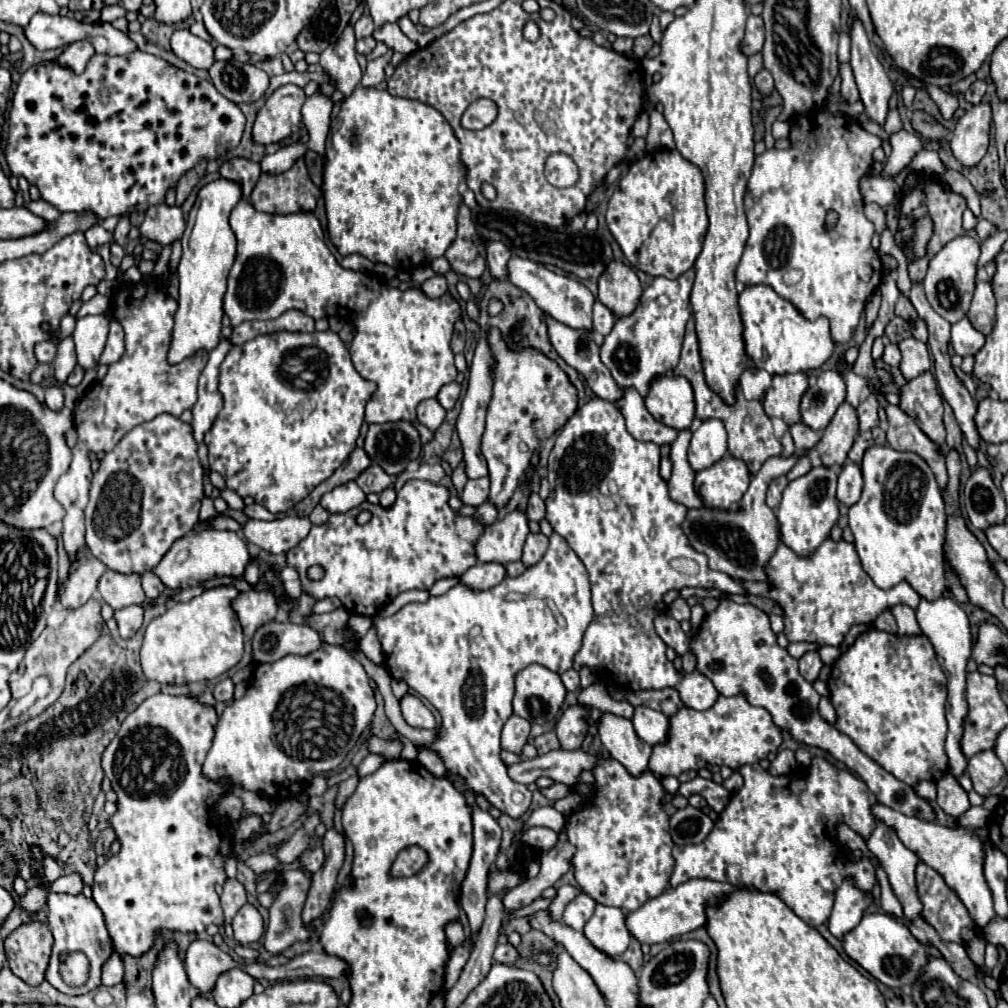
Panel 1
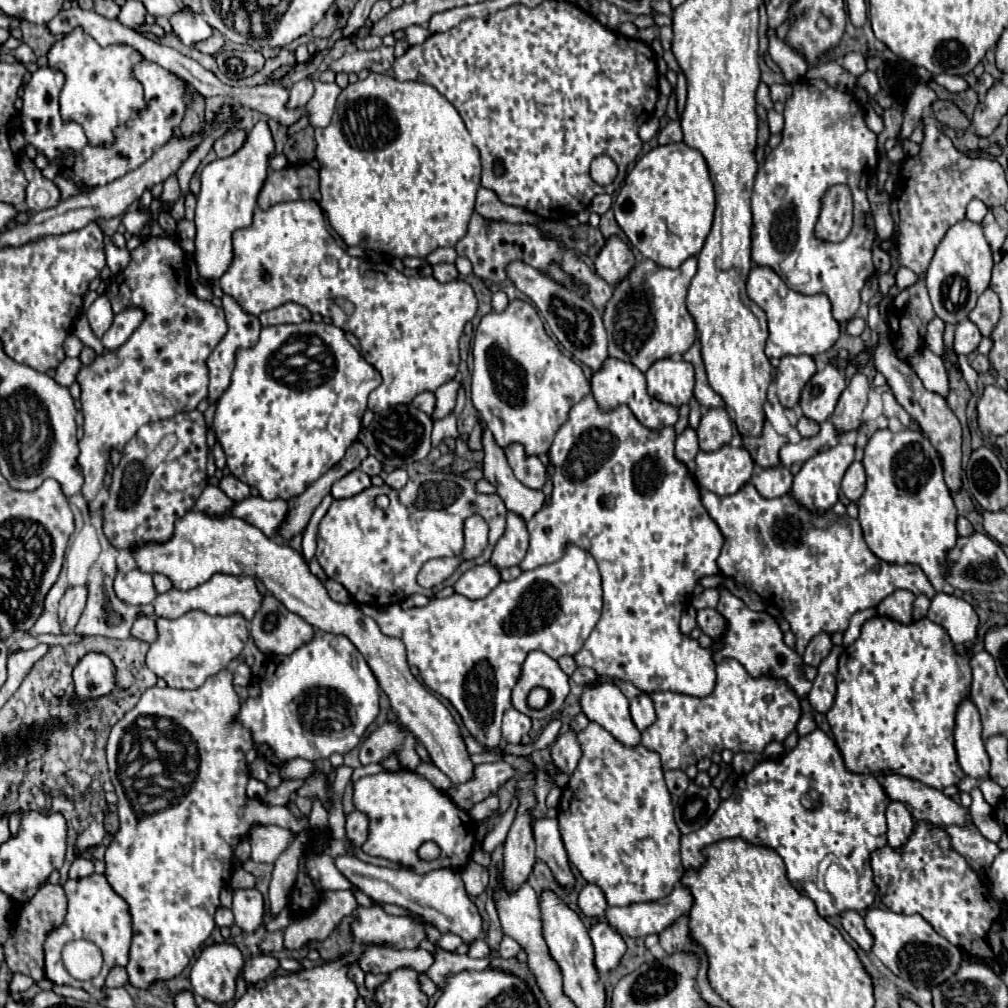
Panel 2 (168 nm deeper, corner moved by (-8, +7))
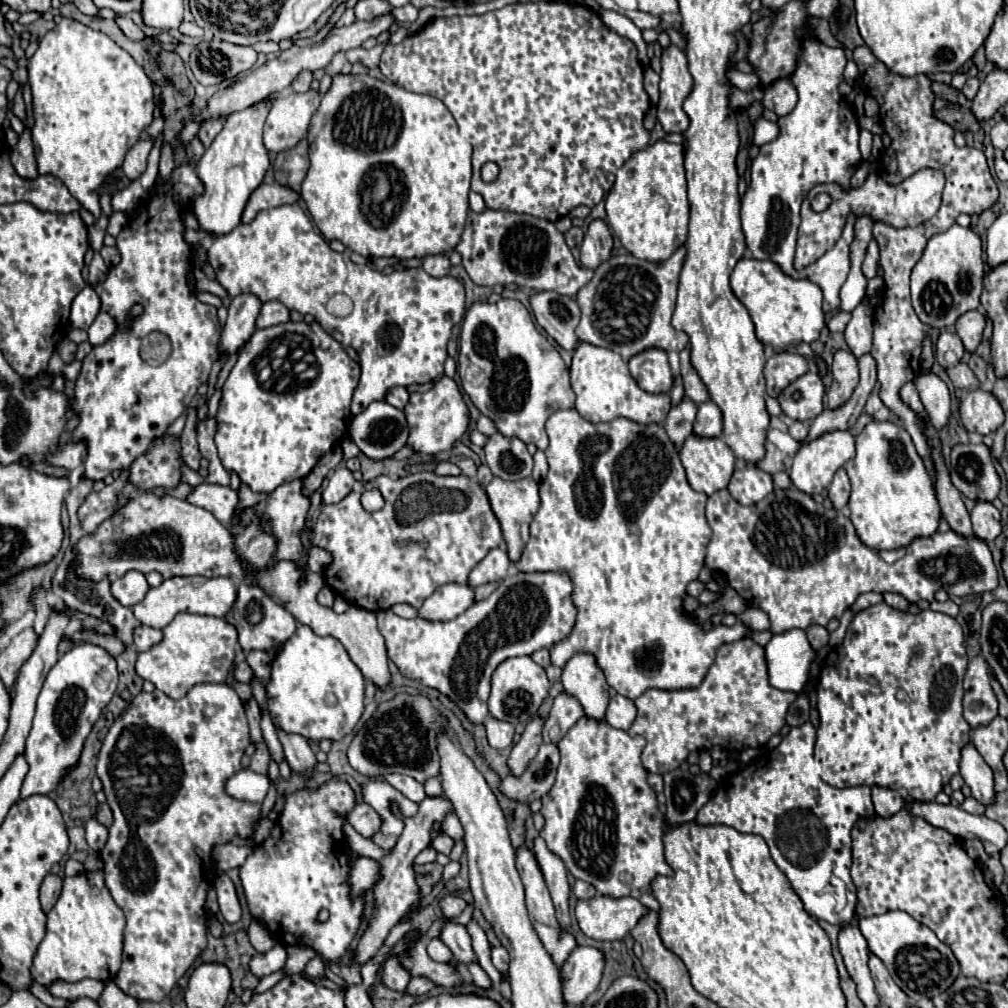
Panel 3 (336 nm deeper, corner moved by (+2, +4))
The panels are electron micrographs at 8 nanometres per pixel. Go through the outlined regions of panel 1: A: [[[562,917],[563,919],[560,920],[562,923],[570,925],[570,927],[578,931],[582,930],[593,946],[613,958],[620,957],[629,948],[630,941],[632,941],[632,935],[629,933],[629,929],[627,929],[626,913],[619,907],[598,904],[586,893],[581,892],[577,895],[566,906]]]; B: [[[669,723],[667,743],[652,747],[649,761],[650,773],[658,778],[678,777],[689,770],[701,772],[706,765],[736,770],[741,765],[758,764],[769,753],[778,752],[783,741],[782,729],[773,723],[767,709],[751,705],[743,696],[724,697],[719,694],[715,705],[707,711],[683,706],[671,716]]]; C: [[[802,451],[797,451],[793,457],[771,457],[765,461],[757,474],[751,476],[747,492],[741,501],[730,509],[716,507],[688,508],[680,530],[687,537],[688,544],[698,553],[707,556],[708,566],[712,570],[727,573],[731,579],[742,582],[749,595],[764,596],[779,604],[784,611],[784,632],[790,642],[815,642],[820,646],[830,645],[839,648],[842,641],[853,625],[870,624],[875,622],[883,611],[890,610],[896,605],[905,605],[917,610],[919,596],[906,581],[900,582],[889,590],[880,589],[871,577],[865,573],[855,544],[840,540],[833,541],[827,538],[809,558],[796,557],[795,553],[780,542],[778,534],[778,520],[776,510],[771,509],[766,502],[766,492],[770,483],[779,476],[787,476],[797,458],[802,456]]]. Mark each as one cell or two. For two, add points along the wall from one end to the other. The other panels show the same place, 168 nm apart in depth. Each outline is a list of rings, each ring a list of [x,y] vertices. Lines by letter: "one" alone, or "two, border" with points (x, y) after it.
A: two, border (598, 904), (590, 917), (582, 930)
B: one
C: two, border (780, 542), (766, 565), (769, 583), (742, 582)

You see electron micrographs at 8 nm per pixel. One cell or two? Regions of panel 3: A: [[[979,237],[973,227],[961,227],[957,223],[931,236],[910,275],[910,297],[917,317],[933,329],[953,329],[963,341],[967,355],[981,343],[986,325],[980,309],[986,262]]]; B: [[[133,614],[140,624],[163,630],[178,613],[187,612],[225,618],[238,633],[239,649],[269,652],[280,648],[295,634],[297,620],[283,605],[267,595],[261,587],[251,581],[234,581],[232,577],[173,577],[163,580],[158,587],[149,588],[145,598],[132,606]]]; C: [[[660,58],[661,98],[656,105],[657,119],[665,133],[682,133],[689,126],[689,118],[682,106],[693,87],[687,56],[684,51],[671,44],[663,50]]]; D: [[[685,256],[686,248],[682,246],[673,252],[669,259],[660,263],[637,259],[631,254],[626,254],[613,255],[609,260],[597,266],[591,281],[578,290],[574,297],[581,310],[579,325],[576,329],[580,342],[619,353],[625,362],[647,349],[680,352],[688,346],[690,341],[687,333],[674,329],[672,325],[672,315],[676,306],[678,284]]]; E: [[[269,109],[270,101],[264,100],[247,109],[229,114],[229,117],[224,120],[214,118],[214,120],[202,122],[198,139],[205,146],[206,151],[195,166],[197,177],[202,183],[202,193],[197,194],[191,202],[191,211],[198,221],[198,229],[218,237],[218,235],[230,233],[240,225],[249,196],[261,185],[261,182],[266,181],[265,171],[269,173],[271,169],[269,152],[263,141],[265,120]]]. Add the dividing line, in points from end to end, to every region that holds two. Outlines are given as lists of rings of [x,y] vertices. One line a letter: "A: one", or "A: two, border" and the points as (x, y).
A: two, border (979, 309), (972, 308), (964, 312), (953, 323), (953, 328)
B: two, border (237, 583), (236, 598), (225, 617)
C: one
D: one
E: two, border (224, 120), (222, 128), (206, 150)

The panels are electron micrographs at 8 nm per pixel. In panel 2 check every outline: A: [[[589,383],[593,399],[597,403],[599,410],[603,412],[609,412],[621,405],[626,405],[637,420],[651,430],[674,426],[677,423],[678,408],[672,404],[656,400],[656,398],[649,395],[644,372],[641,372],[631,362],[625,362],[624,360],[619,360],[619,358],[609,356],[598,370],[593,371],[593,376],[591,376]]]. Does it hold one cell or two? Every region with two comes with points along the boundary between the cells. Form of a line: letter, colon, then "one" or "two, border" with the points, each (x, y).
A: one

